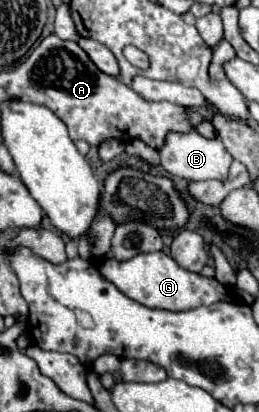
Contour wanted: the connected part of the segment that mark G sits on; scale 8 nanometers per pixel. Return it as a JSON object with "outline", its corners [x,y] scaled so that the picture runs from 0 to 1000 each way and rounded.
{"outline":[[[544,612],[544,621],[514,621],[514,631],[483,636],[413,626],[382,655],[475,714],[575,748],[737,752],[761,743],[815,743],[830,733],[900,733],[892,704],[869,689],[853,689],[838,675],[799,675],[761,660],[730,660],[722,650],[699,650],[637,612],[568,612],[568,617]]]}

